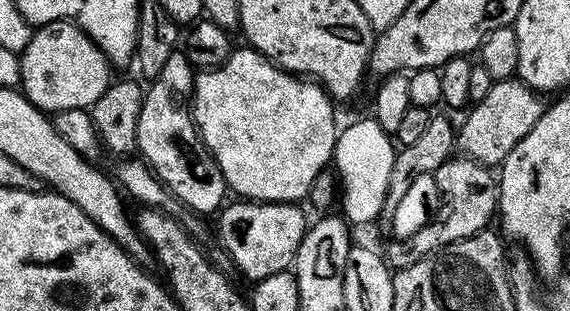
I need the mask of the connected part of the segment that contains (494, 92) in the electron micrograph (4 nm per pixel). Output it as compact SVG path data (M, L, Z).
M516 77L496 80L487 97L476 100L468 108L469 116L459 123L456 150L464 158L484 163L490 169L496 168L505 160L507 153L511 153L511 149L531 133L531 129L535 129L535 121L539 121L547 106L546 100L541 99L544 98L538 92Z

